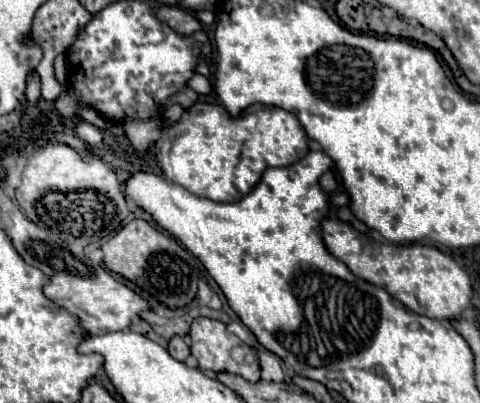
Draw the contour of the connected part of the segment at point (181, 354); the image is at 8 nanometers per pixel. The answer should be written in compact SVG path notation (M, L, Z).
M174 336L174 338L170 340L170 344L168 344L168 352L170 352L176 360L184 362L184 360L190 356L190 346L188 346L186 338L182 338L182 336Z

